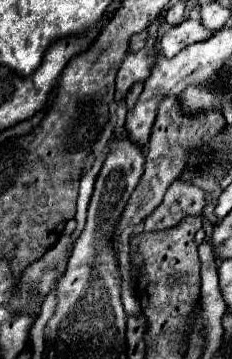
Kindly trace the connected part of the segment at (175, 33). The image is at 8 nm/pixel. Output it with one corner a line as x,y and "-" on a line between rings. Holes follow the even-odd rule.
185,20
175,28
169,28
165,32
165,36
161,38
161,50
167,58
177,56
177,52
181,48
185,48
191,42
201,42
201,40
209,40
209,36
213,36
215,32
209,28
205,28
205,24
201,20
-
203,36
203,38
201,38

